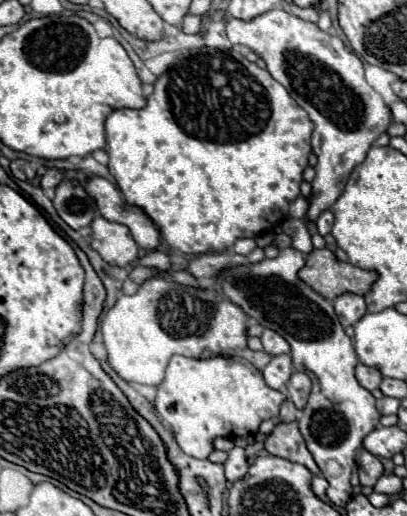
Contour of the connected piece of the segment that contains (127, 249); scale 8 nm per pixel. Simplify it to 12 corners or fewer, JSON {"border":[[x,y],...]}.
{"border":[[97,216],[91,248],[127,266],[139,246],[129,228]]}

